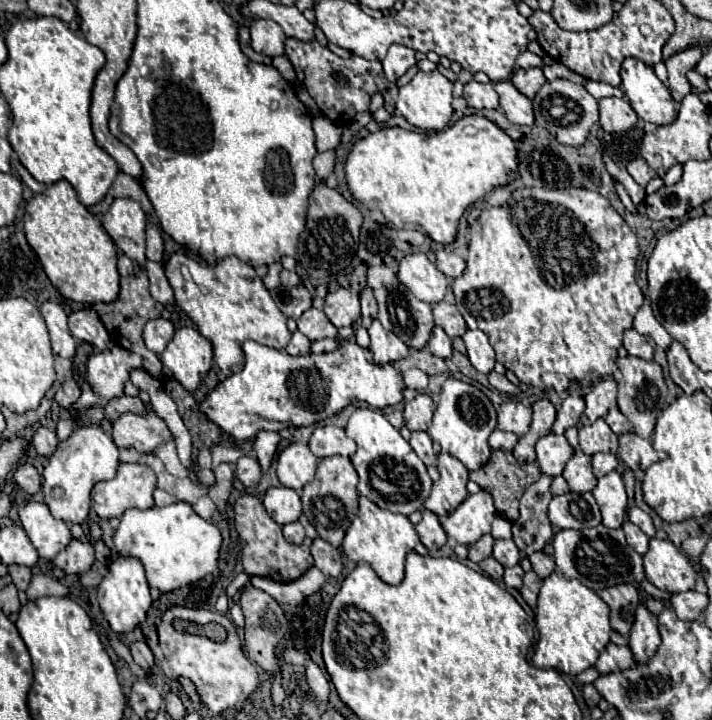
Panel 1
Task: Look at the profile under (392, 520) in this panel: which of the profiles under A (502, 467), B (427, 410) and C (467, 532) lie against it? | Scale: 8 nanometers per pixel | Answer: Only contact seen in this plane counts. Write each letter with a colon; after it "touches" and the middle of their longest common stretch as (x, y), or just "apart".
A: apart
B: apart
C: apart

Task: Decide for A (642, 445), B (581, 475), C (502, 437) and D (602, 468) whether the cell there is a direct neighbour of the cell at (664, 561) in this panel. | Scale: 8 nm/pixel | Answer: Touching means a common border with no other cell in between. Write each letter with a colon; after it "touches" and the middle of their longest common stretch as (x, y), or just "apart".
A: apart
B: apart
C: apart
D: apart

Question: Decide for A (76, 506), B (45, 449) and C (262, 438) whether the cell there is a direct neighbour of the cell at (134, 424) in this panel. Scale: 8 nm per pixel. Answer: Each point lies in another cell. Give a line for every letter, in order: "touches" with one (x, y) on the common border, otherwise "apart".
A: touches (114, 442)
B: apart
C: apart

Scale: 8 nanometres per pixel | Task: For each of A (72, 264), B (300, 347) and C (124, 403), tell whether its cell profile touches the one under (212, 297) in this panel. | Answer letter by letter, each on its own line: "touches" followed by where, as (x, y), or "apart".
A: apart
B: touches (289, 341)
C: apart

